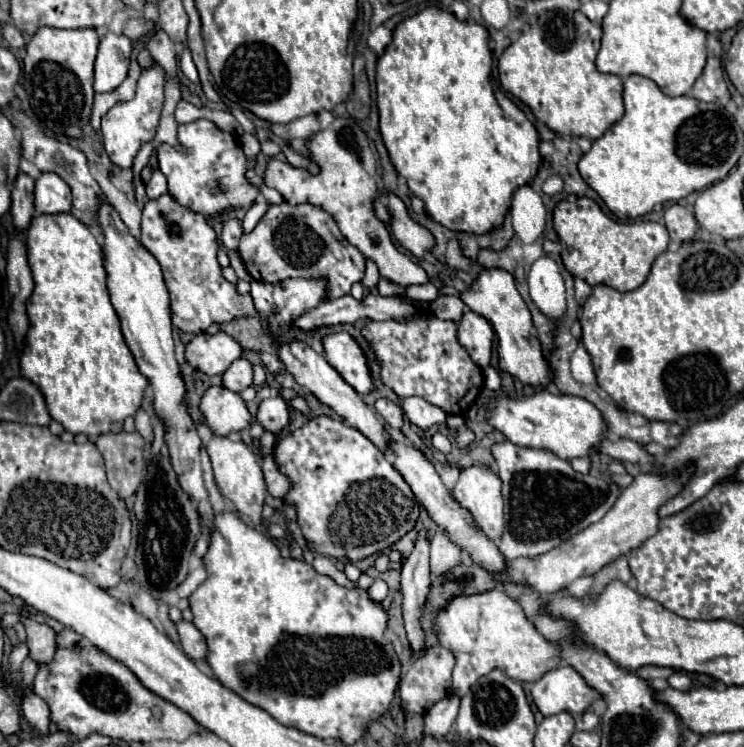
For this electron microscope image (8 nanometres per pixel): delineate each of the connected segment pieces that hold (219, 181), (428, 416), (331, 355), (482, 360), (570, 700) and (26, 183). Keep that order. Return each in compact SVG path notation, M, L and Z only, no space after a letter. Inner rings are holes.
M195 120L189 124L179 124L177 140L185 152L177 152L169 144L157 148L157 164L169 182L169 194L185 208L195 210L203 216L219 216L235 208L251 208L261 188L247 180L247 170L257 168L257 160L249 158L239 140L217 128L211 120Z
M411 396L411 398L405 398L403 404L401 404L405 416L417 424L421 430L433 426L433 424L439 424L439 422L445 422L447 414L443 414L443 410L439 410L437 406L431 406L425 398L421 396Z
M333 332L323 340L323 348L327 354L327 362L343 376L347 384L357 390L357 394L365 396L367 392L375 390L365 352L351 334Z
M467 310L457 324L457 338L459 338L459 344L469 352L471 360L479 368L489 366L493 328L483 316Z
M561 664L559 670L551 670L539 682L533 682L531 696L543 716L569 712L583 714L593 700L601 698L597 690L591 690L583 676L569 664Z
M19 172L15 182L13 182L13 190L11 190L11 214L13 214L13 222L17 230L27 230L31 218L33 218L33 178L25 172Z

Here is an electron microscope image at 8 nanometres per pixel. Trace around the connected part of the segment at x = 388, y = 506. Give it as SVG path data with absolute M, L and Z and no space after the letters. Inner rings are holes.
M329 416L311 418L299 430L287 436L279 436L273 458L277 468L291 482L285 504L297 508L297 524L311 552L315 554L359 562L371 554L379 554L385 548L393 546L405 532L415 526L419 518L415 496L403 476L387 462L385 454L377 446L373 446L359 430L343 424L341 420L333 420Z

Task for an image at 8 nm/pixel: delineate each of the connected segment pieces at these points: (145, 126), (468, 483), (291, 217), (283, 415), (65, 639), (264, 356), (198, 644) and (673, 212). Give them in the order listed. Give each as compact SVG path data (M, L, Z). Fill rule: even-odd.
M153 62L149 68L141 72L141 78L137 82L137 92L135 98L123 104L115 104L103 118L101 118L101 134L103 134L103 144L105 150L111 158L111 162L119 168L131 168L133 160L139 152L139 148L153 140L157 126L159 126L159 116L163 110L163 88L165 88L165 70Z
M485 464L463 468L453 488L455 500L473 514L477 526L489 536L497 538L503 530L503 496L497 472Z
M287 202L279 204L279 206L269 206L269 210L265 212L265 216L259 220L259 224L255 226L255 230L249 236L241 238L239 244L239 256L247 268L247 272L261 282L267 284L275 284L287 278L323 278L327 282L327 296L325 298L341 298L343 294L347 294L351 290L351 286L355 282L361 282L363 274L365 274L365 256L347 244L347 240L341 236L335 220L321 210L319 206L311 206L311 204L299 204L299 206L291 206Z
M281 396L263 400L263 402L259 404L259 410L257 410L257 422L259 422L267 432L277 434L277 432L279 432L281 428L285 428L287 422L289 422L287 402L285 402Z
M63 628L61 632L57 632L57 646L73 646L73 644L79 644L83 642L85 638L79 636L75 630L71 628Z
M262 352L260 358L264 366L268 367L269 372L273 374L277 373L282 367L282 363L275 353Z
M185 620L177 622L177 634L181 640L181 648L189 658L195 658L195 660L205 658L207 654L205 638L199 634L199 630L191 622L185 622Z
M673 204L665 210L665 226L667 226L673 242L693 240L697 228L699 228L697 220L693 216L693 210L679 206L679 204Z

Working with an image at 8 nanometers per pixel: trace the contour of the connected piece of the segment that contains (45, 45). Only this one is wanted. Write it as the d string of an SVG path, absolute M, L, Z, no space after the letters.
M39 28L27 44L27 56L23 60L25 90L39 124L55 138L81 138L83 128L89 126L93 108L93 64L97 56L99 36L93 28L83 30L59 30Z

